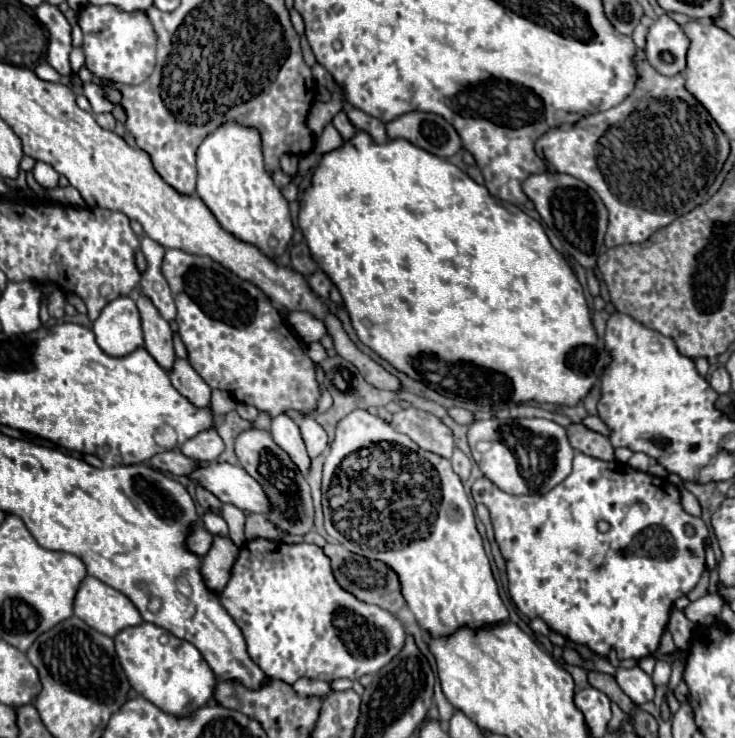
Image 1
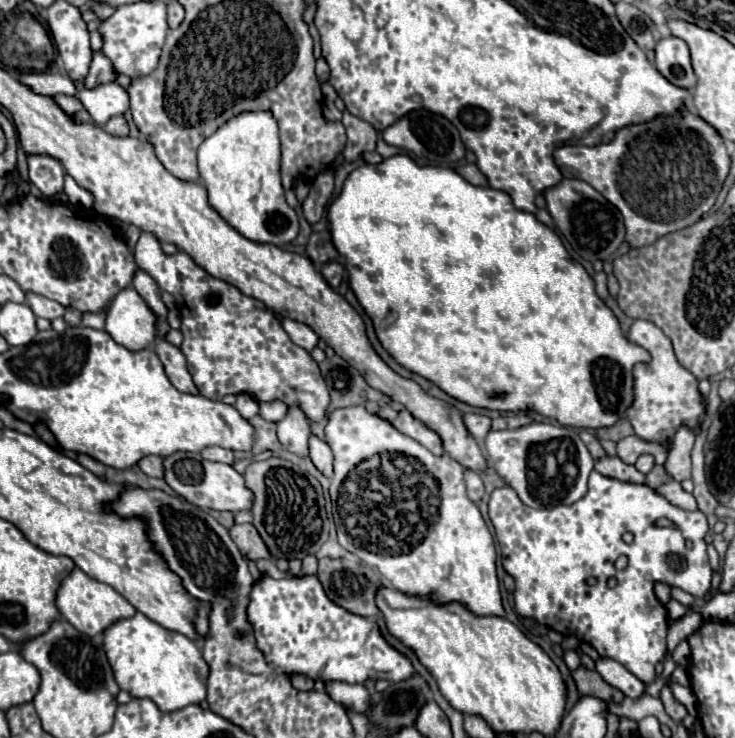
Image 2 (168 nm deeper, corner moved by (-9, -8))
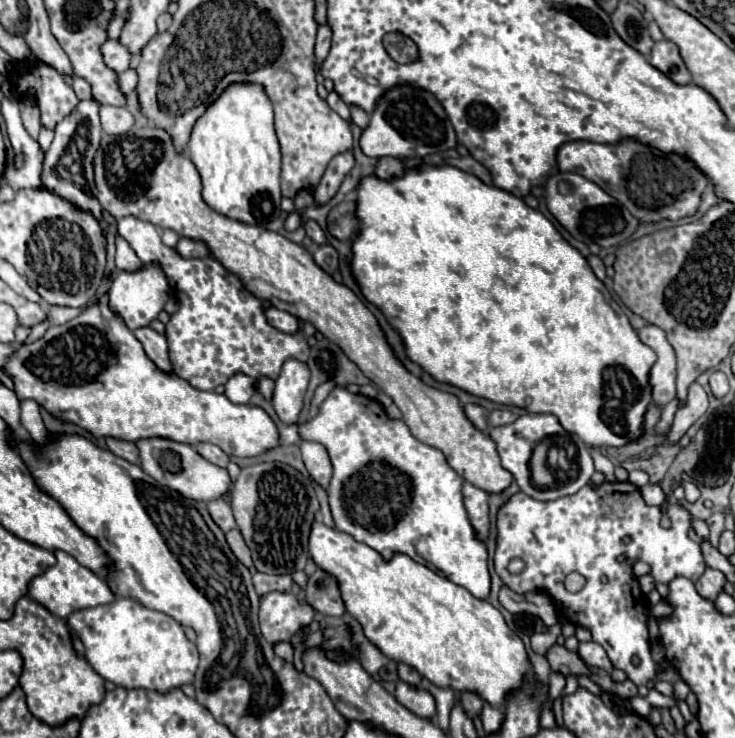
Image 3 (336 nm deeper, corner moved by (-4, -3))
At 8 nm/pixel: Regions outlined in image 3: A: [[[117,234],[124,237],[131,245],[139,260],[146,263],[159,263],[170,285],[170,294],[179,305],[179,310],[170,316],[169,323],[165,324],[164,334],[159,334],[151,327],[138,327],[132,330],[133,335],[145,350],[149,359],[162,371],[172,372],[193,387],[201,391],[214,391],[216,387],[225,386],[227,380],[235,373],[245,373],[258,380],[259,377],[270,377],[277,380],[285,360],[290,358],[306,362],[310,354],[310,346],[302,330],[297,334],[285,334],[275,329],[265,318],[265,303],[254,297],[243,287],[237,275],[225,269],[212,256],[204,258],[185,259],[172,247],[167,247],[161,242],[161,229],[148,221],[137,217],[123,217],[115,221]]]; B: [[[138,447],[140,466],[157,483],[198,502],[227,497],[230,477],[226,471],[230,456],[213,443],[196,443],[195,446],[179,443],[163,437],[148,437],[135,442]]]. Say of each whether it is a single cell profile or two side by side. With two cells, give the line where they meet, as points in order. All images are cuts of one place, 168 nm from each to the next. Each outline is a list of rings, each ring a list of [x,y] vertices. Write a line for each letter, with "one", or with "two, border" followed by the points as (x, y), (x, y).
A: two, border (164, 334), (167, 344), (168, 361), (172, 371)
B: two, border (194, 446), (194, 449), (202, 457), (225, 469)

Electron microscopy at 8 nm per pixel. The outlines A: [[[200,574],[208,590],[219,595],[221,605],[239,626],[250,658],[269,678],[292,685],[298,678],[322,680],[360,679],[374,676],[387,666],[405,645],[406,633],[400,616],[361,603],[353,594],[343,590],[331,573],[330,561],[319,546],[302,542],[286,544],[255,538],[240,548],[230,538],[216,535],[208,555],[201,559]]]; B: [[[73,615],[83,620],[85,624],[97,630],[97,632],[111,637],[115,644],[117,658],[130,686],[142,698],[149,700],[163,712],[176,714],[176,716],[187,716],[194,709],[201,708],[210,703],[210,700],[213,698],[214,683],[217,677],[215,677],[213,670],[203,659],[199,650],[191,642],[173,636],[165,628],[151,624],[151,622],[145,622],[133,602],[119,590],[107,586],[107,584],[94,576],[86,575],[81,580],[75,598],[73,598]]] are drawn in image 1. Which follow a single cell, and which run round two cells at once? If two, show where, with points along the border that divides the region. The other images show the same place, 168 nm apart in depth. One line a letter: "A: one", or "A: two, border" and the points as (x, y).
A: two, border (240, 549), (230, 570), (230, 577), (219, 595)
B: two, border (144, 621), (123, 627), (112, 639)

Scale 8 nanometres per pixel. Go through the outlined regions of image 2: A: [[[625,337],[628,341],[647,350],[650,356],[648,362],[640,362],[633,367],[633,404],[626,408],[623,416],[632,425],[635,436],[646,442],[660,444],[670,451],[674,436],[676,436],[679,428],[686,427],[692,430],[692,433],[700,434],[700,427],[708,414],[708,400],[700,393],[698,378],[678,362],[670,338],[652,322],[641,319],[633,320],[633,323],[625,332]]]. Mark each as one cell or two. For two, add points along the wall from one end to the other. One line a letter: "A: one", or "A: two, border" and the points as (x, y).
A: one

